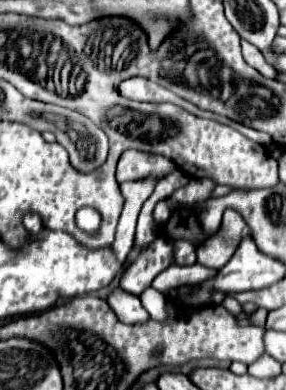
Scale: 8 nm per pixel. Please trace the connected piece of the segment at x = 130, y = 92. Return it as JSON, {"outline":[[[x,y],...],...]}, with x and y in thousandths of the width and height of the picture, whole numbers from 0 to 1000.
{"outline":[[[469,197],[469,203],[441,203],[420,213],[420,244],[469,254],[469,259],[517,259],[517,264],[608,264],[636,279],[650,279],[657,290],[678,290],[685,300],[720,300],[720,305],[762,305],[762,295],[699,285],[692,274],[678,274],[671,264],[615,249],[601,233],[559,223],[552,213],[531,213],[524,203],[503,197]]]}

